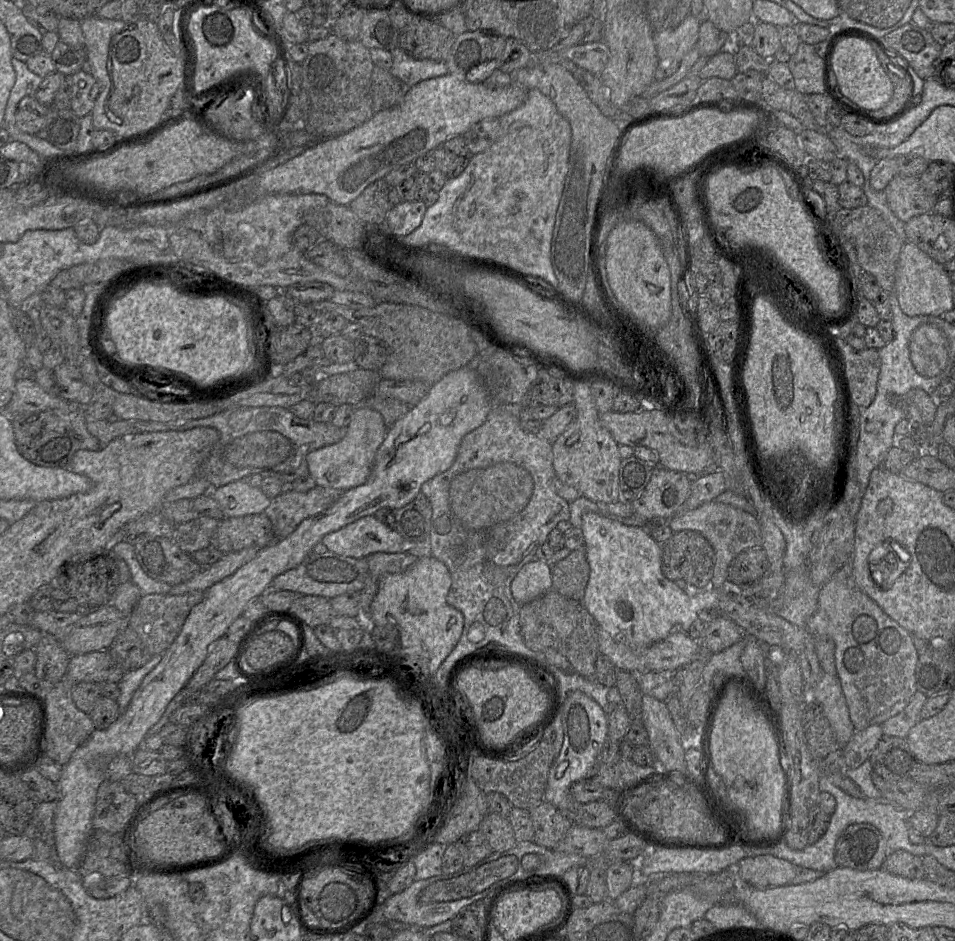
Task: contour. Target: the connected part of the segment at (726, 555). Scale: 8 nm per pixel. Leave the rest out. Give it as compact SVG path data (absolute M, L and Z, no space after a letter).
M714 500L685 513L677 513L667 521L667 524L673 532L697 531L710 542L715 552L711 588L719 588L724 584L729 585L727 570L735 556L743 550L762 547L760 525L754 515Z

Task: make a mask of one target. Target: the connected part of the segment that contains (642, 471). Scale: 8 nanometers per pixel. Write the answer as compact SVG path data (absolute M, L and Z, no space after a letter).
M635 456L621 460L619 468L619 500L632 502L637 499L649 483L656 467Z

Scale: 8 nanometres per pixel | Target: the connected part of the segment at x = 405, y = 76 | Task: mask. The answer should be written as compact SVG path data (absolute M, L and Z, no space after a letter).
M400 47L390 52L392 54L391 74L409 87L423 80L449 73L445 61L414 59L407 55Z

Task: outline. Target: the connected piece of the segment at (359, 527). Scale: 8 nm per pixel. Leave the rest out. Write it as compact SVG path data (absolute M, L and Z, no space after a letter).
M374 515L362 517L325 535L321 543L329 552L356 559L366 559L377 552L397 553L406 549L402 536Z

